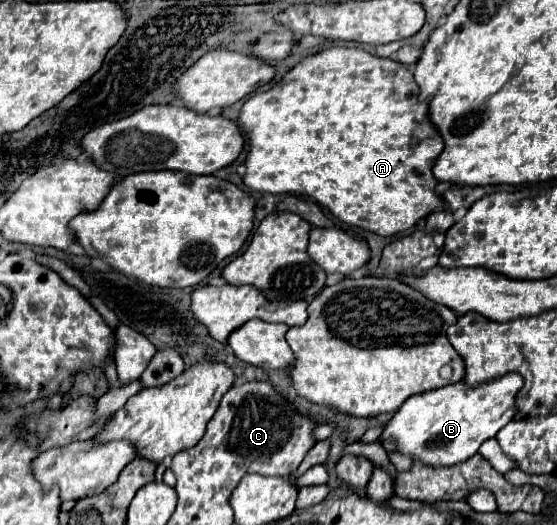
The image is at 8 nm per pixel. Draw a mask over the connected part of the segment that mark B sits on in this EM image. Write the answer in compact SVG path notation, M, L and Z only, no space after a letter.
M510 372L510 374L504 374L496 380L492 380L492 382L484 382L482 386L468 386L466 382L458 382L458 384L448 384L448 386L436 388L430 392L416 394L400 406L396 416L384 428L380 440L394 438L400 454L408 454L412 458L418 458L428 466L454 466L454 464L464 462L466 458L474 456L484 440L494 438L514 418L516 394L520 392L522 386L524 386L524 380L520 378L520 374Z

